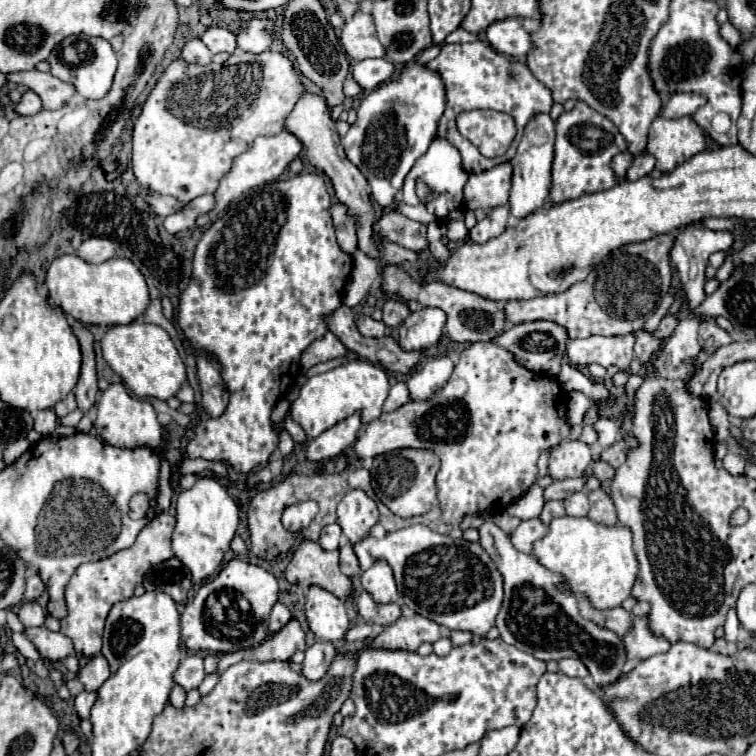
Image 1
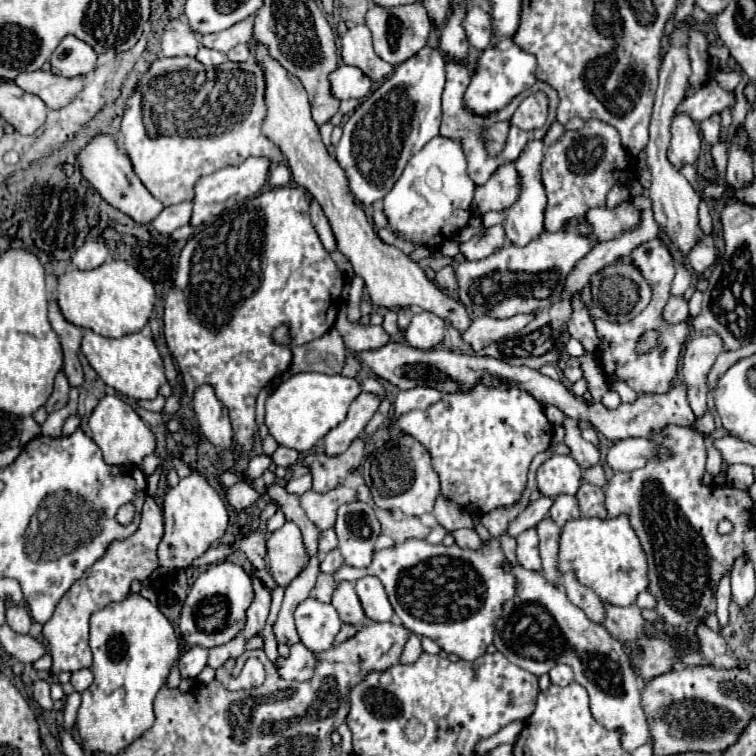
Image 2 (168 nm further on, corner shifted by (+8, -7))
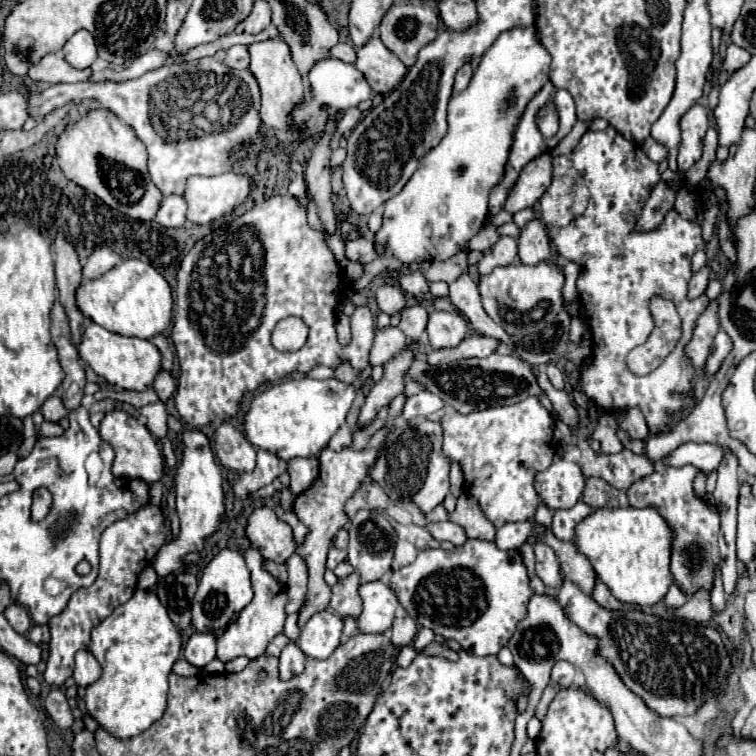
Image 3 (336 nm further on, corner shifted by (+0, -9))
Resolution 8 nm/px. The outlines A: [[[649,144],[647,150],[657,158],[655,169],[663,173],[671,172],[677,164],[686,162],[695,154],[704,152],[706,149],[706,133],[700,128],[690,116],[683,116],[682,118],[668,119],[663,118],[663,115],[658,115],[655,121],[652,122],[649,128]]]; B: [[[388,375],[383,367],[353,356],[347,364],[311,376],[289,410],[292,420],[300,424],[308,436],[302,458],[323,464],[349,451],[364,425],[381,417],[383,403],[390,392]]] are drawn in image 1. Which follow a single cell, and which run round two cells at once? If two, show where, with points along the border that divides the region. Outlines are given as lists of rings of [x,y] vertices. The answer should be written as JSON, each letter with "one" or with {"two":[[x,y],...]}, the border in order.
{"A":"one","B":{"two":[[363,425],[356,412],[338,421],[315,437],[308,439]]}}

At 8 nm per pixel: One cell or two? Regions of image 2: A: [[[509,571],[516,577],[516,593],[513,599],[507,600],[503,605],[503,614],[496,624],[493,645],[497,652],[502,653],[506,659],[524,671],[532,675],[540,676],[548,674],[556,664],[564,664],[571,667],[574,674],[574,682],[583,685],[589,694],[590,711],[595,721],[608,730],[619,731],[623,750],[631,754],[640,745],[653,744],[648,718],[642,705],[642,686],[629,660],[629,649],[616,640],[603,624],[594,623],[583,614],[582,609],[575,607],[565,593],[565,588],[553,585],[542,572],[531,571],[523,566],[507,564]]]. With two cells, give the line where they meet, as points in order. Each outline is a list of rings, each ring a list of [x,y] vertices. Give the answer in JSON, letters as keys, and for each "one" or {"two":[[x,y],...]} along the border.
{"A":"one"}

